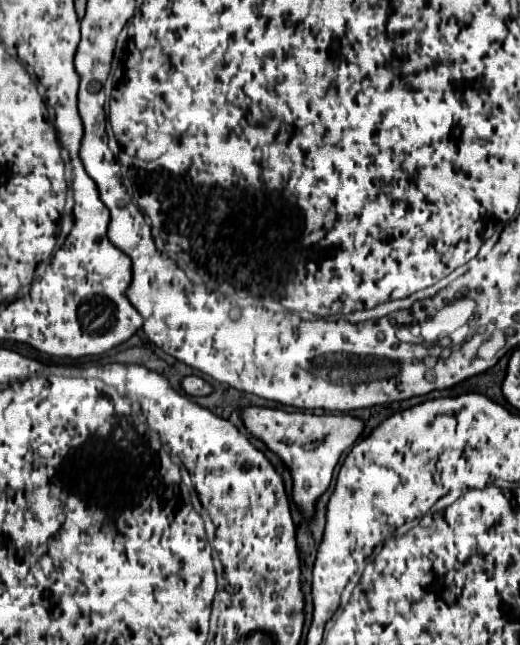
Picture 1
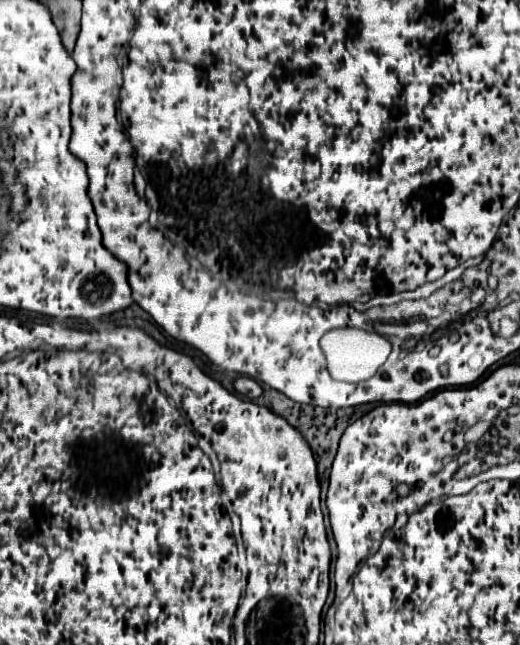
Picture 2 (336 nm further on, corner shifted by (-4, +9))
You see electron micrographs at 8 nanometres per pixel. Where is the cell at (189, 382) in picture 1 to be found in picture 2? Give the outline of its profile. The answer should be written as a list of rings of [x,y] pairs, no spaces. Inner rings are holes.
[[[241,376],[241,378],[237,378],[235,380],[235,390],[239,392],[239,394],[243,394],[243,396],[247,396],[249,400],[255,400],[255,398],[259,398],[261,396],[261,386],[259,386],[259,382],[255,382],[253,378],[247,378],[247,376]]]

